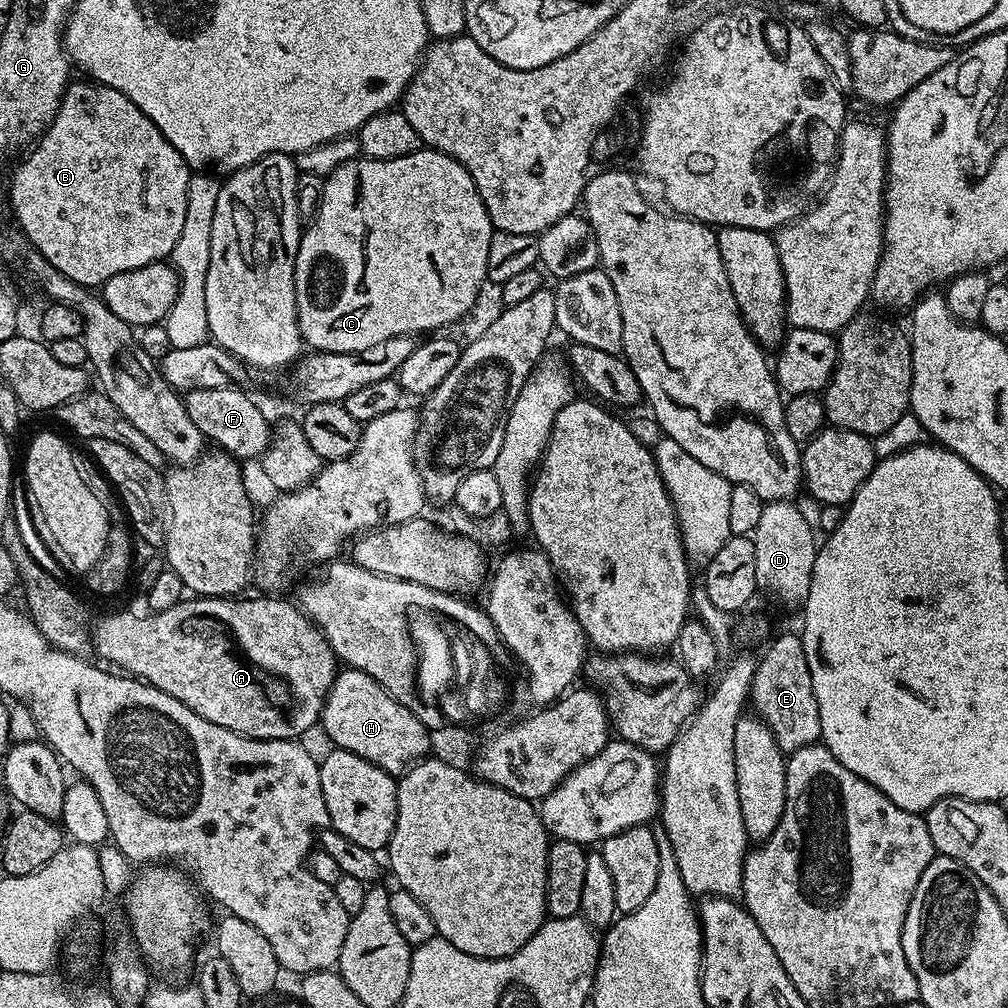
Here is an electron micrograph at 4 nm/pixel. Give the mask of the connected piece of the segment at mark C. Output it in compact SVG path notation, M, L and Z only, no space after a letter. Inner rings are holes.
M421 147L406 158L389 160L370 160L357 158L347 160L338 166L324 181L320 208L316 211L311 224L303 229L296 255L294 282L296 283L297 322L303 343L317 352L361 352L386 338L411 336L413 334L432 334L444 330L447 324L460 320L476 304L480 296L480 287L488 280L488 255L490 238L493 234L492 223L486 214L486 206L470 178L470 174L454 158L435 148Z

